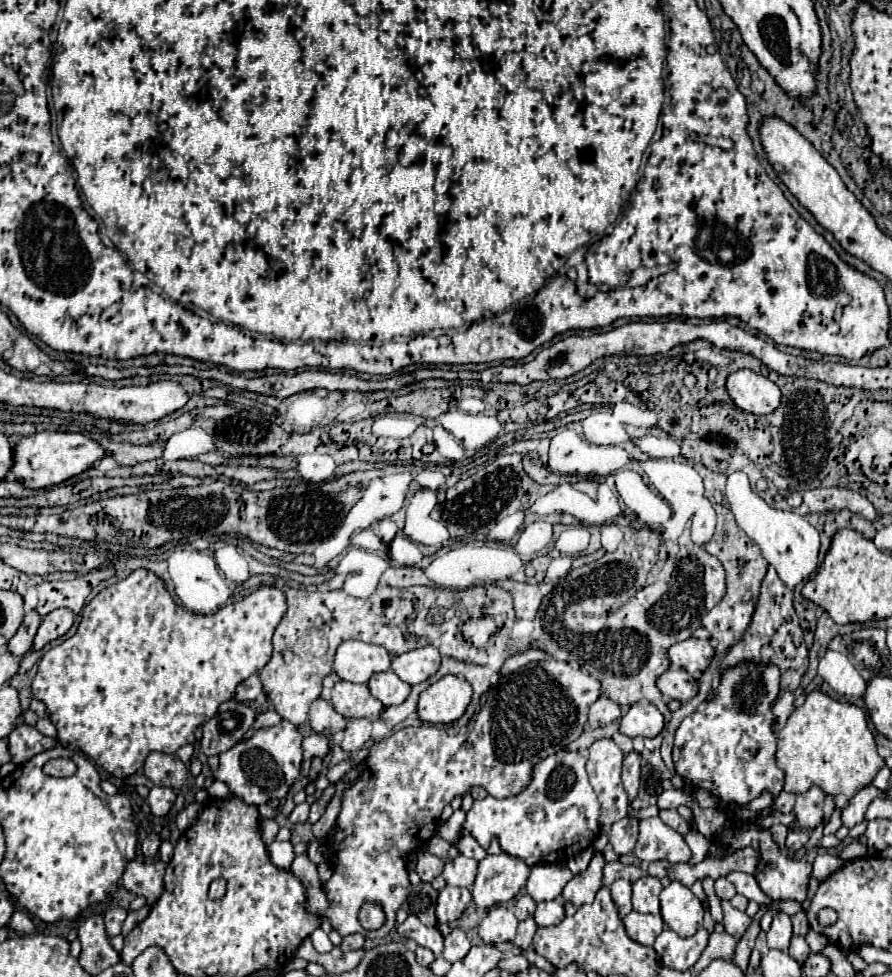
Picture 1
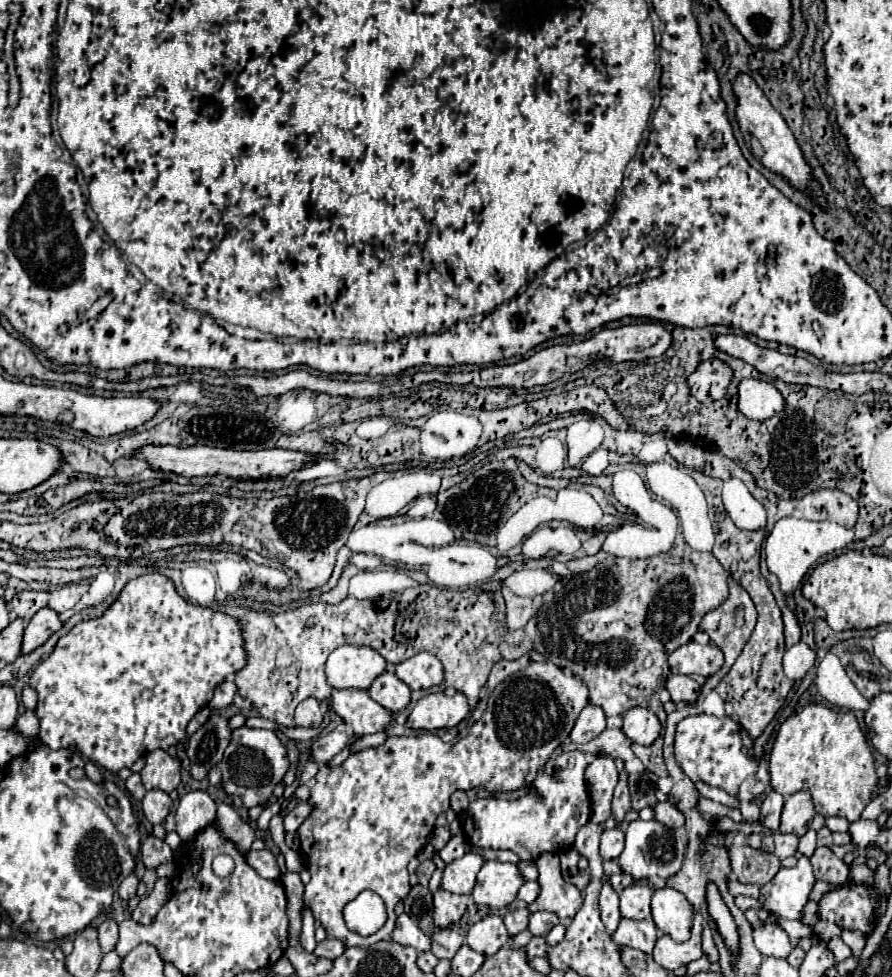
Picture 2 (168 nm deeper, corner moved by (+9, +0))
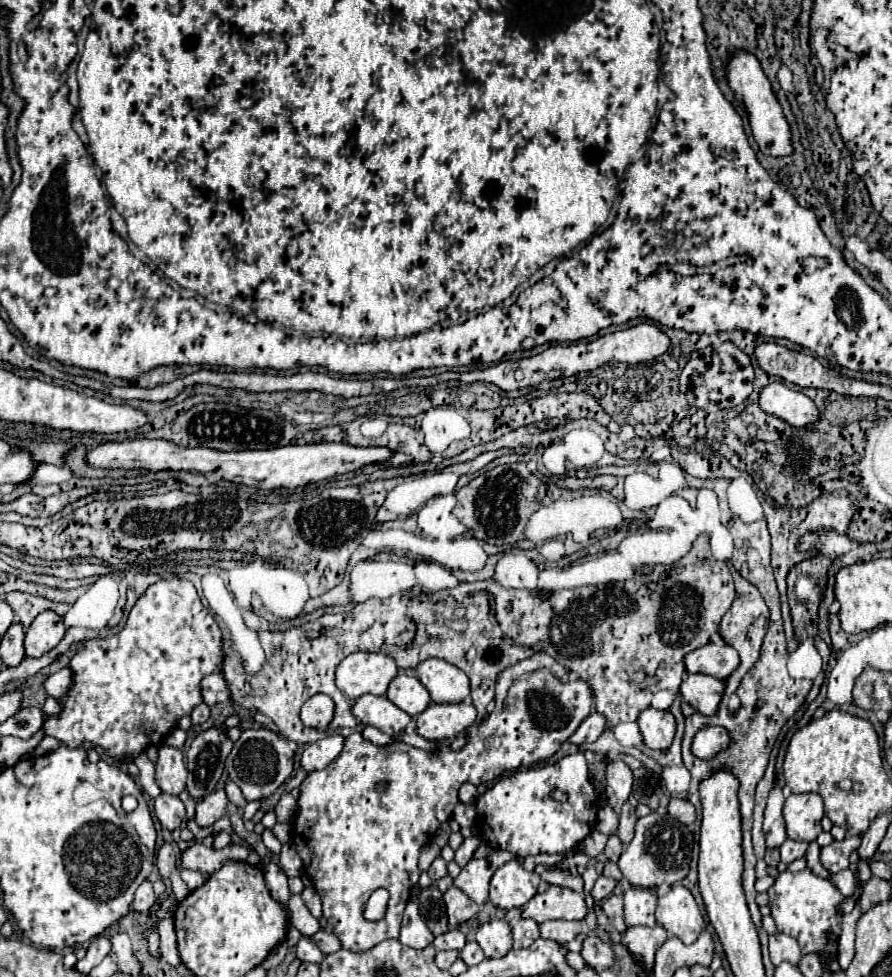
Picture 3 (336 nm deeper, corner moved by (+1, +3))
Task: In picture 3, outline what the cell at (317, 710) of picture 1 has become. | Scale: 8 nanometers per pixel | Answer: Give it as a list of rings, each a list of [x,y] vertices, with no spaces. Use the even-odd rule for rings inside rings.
[[[313,695],[303,703],[301,721],[307,727],[327,727],[333,719],[333,701],[329,695]]]

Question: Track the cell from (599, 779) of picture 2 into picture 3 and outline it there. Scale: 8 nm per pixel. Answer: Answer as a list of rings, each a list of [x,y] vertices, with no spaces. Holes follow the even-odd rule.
[[[613,761],[607,765],[605,779],[607,779],[607,787],[605,787],[607,803],[613,807],[615,813],[619,813],[621,805],[627,801],[631,793],[631,783],[633,783],[631,769],[623,761]]]

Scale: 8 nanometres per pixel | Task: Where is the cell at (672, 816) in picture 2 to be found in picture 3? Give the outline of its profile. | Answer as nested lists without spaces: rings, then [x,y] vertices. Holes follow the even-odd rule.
[[[673,797],[671,801],[669,801],[669,815],[671,817],[675,817],[675,819],[679,819],[681,823],[685,823],[685,825],[691,825],[693,821],[695,821],[695,807],[691,805],[691,801],[687,801],[687,799],[677,799],[677,797]]]

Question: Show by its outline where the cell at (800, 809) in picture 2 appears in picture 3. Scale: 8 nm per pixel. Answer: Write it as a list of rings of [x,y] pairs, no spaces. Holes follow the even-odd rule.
[[[817,793],[789,795],[783,807],[783,817],[787,823],[787,835],[797,841],[815,841],[821,833],[823,819],[823,799]]]

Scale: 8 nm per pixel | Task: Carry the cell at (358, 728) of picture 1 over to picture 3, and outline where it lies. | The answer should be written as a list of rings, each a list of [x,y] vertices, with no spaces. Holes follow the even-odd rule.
[[[339,733],[327,735],[307,745],[307,749],[301,755],[301,767],[305,771],[317,771],[327,767],[331,761],[335,761],[335,757],[339,757],[339,753],[343,751],[343,745],[345,745],[345,737]]]

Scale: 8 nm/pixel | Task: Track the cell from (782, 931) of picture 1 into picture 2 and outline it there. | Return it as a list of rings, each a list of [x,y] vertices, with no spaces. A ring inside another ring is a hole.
[[[765,924],[757,930],[753,930],[755,946],[763,956],[775,956],[775,958],[787,958],[793,950],[789,936],[785,930],[777,924]]]

